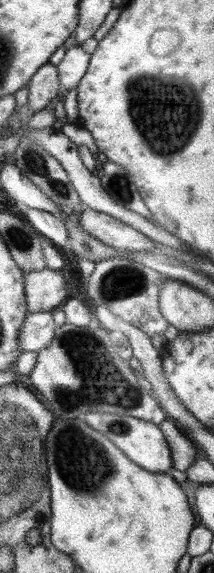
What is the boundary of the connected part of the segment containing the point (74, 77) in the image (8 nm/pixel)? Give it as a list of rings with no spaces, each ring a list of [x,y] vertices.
[[[70,42],[64,58],[57,65],[59,82],[62,88],[75,89],[89,66],[91,55],[82,50],[80,45]]]

